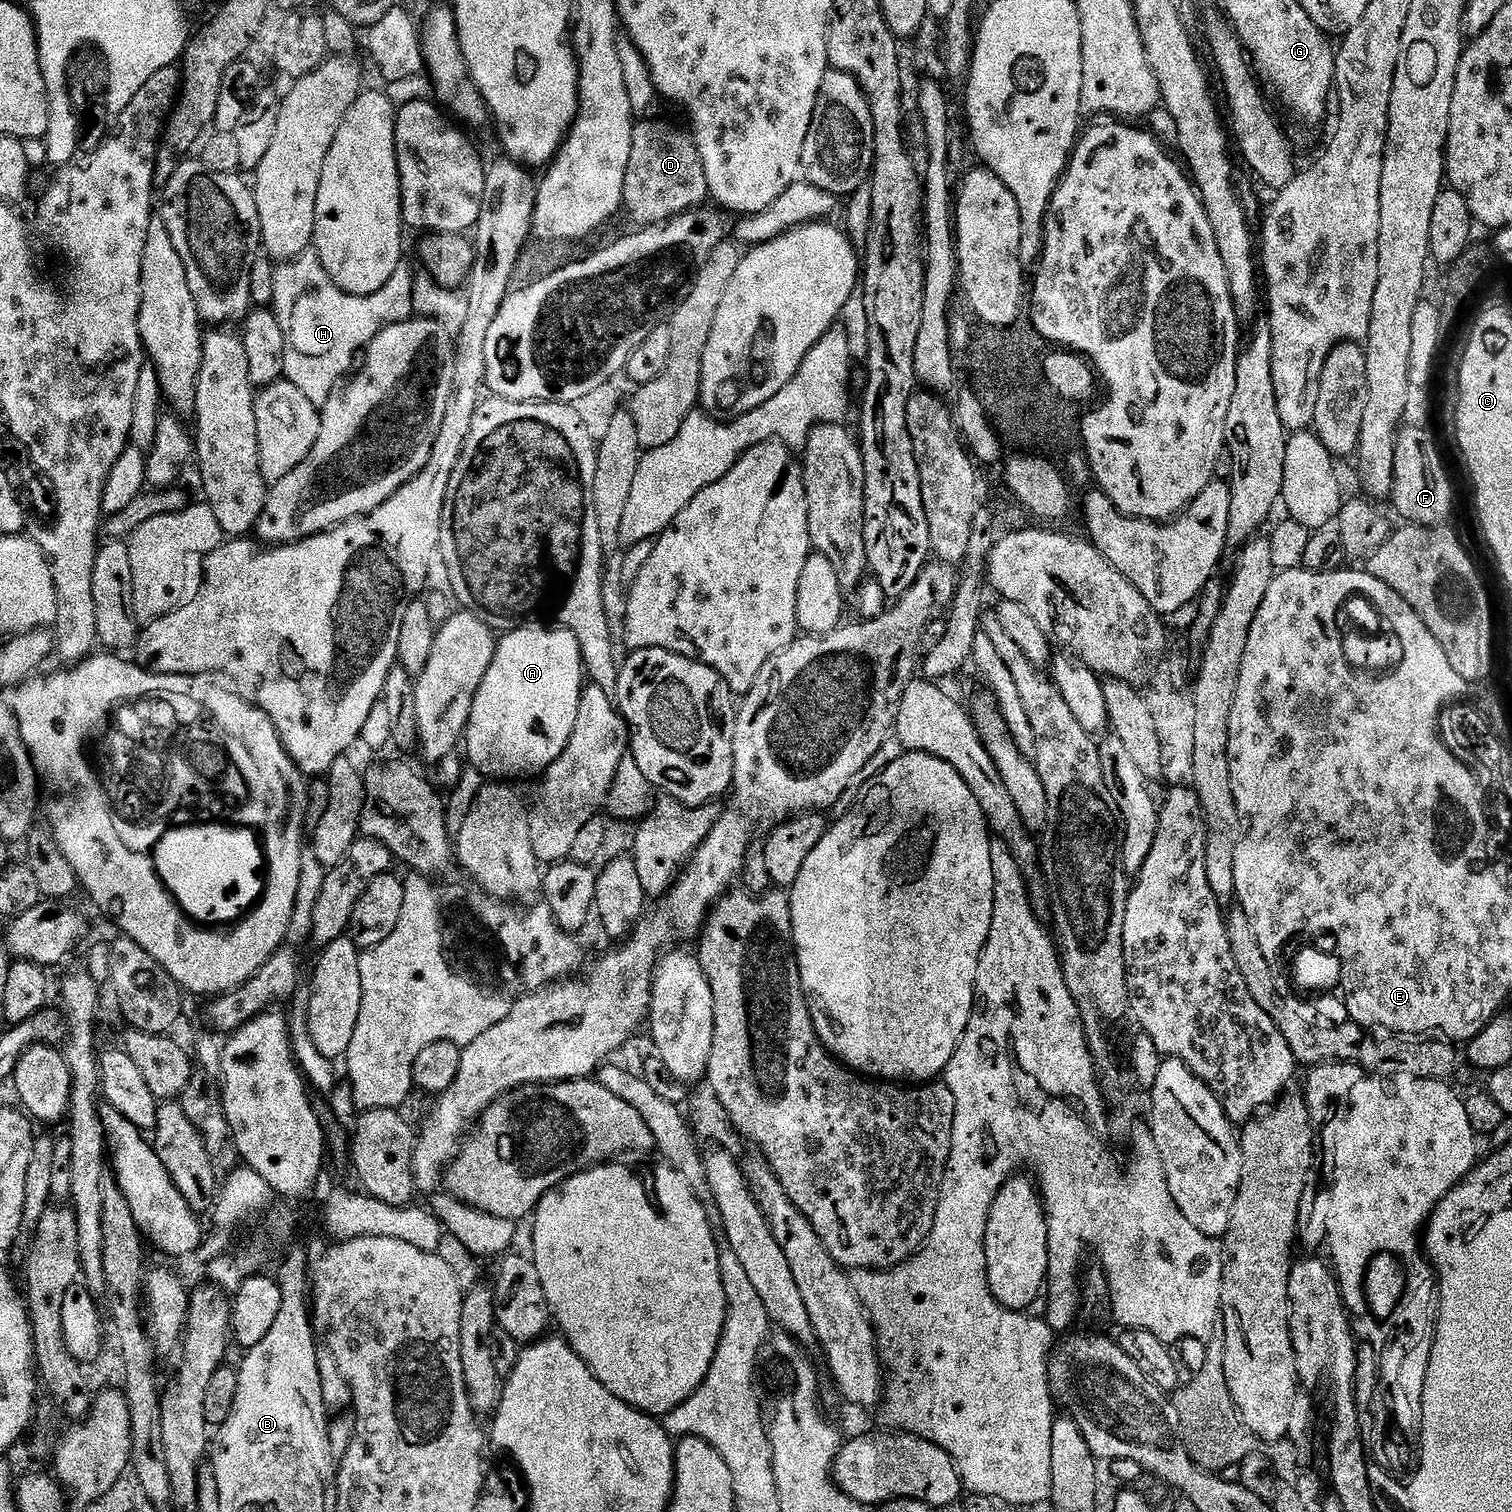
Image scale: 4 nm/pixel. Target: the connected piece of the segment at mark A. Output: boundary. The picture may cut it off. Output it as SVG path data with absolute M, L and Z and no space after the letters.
M544 626L548 628L513 628L511 632L503 633L499 637L496 653L490 662L490 670L486 670L486 678L482 678L482 686L476 691L474 706L470 710L468 727L464 730L463 739L468 740L468 760L471 767L476 768L485 778L504 778L500 776L516 776L519 772L543 773L566 750L566 742L570 742L570 734L574 734L574 722L578 718L578 702L580 701L580 689L586 680L586 673L580 658L580 647L563 626Z

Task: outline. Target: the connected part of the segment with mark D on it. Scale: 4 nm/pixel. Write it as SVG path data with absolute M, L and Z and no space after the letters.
M644 120L632 130L630 146L630 162L626 166L626 182L624 183L623 211L633 220L633 225L647 226L661 224L684 212L701 207L709 199L706 170L702 166L702 158L698 154L698 146L687 131L675 128L664 120Z

